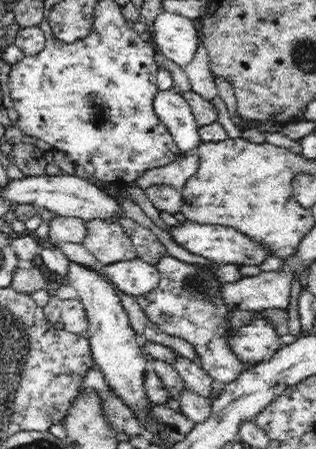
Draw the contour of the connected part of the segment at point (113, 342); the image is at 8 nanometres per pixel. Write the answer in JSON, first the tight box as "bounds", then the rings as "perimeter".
{"bounds":[63,261,152,414],"perimeter":[[[68,261],[63,273],[70,286],[76,289],[78,299],[84,305],[87,326],[90,326],[88,342],[92,348],[92,359],[100,366],[106,383],[112,387],[112,392],[116,392],[134,412],[142,414],[144,406],[152,404],[148,402],[144,385],[149,363],[144,350],[140,350],[134,340],[137,334],[116,293],[116,287],[107,280],[105,275],[76,262]]]}

